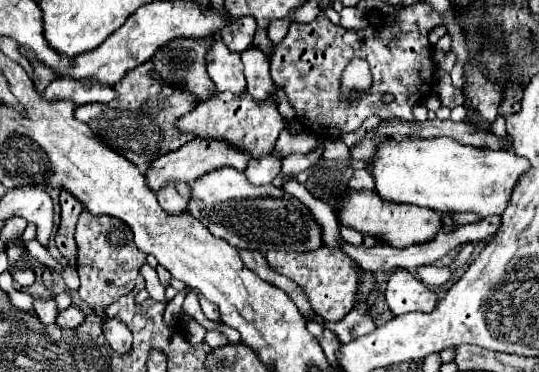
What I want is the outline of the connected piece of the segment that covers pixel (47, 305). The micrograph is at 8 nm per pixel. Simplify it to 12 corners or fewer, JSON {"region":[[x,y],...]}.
{"region":[[34,299],[42,325],[54,325],[58,309],[54,299]]}

